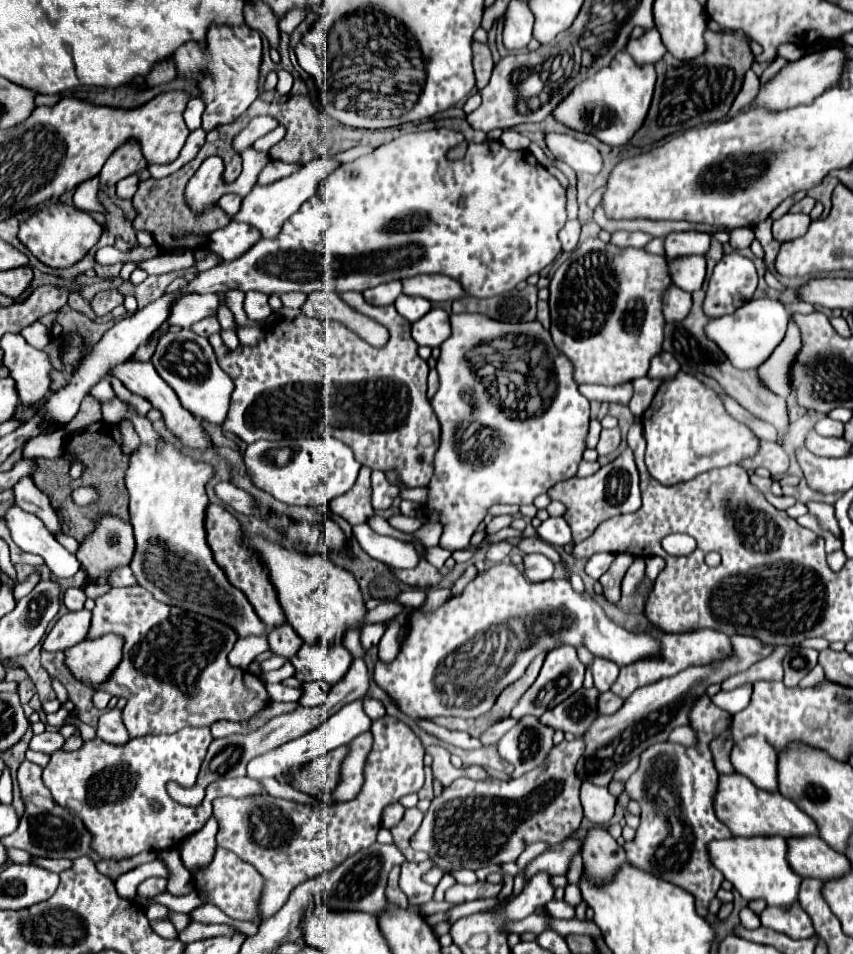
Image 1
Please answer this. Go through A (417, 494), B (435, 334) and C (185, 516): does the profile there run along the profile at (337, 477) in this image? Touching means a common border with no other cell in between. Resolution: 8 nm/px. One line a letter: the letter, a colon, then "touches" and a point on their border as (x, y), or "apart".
A: apart
B: apart
C: apart

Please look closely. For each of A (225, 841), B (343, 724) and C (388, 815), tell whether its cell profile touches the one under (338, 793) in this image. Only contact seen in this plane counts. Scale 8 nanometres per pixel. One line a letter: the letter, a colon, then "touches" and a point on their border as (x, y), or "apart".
A: touches (363, 776)
B: touches (357, 736)
C: apart

